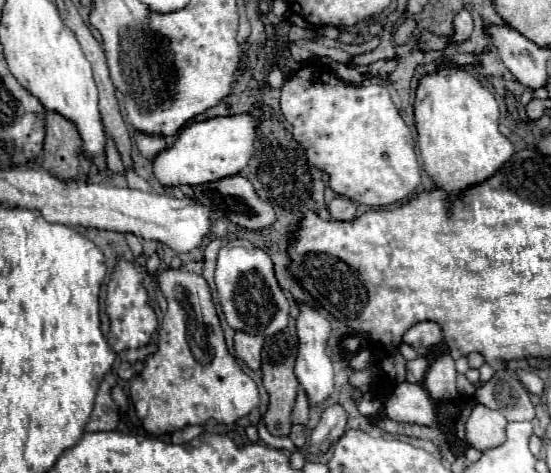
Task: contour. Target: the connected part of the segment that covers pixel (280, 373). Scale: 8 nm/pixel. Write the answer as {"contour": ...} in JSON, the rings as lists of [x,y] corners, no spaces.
{"contour":[[[279,332],[271,338],[267,338],[263,354],[261,354],[261,370],[263,370],[263,386],[269,392],[269,410],[263,416],[267,430],[273,436],[289,436],[291,430],[291,410],[295,406],[295,398],[299,392],[299,382],[293,374],[293,364],[295,364],[295,356],[297,356],[297,336],[293,336],[291,332]]]}

